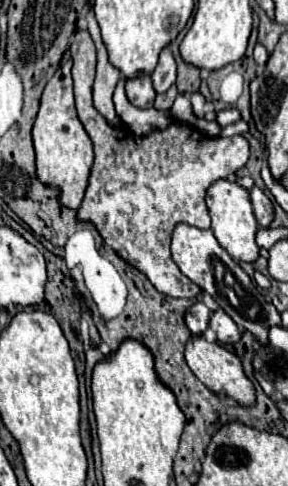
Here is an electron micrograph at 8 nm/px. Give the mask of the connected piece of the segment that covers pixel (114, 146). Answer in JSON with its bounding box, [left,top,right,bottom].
[70,31,250,297]

